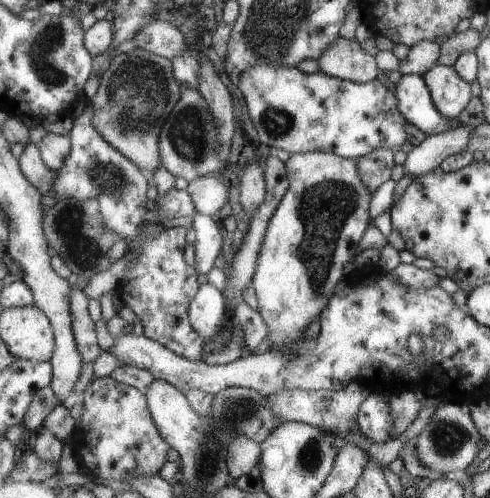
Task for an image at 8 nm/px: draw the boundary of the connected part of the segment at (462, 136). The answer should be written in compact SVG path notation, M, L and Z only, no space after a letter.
M459 123L443 132L427 135L406 154L404 174L415 178L438 167L442 160L466 148L472 130L471 126Z

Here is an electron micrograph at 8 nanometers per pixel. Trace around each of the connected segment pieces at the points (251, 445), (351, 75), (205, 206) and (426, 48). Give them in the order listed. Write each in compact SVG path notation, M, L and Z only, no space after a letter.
M237 436L229 441L227 452L228 474L234 480L242 474L247 475L255 464L259 464L260 452L260 445L249 440L246 436Z
M338 38L316 60L319 72L342 81L364 83L376 78L375 59L354 40Z
M205 175L188 181L185 190L192 198L196 212L210 217L216 217L229 194L227 183L216 175Z
M424 40L408 48L407 55L399 61L398 72L401 75L422 76L436 64L440 53L439 43Z

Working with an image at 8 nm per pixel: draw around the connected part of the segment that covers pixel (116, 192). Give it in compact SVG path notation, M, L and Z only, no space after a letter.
M87 101L87 105L85 107L85 109L83 110L83 112L75 119L74 121L74 127L73 127L73 130L71 132L71 137L72 137L72 145L73 145L73 150L71 151L71 154L67 157L67 160L65 160L65 166L62 166L60 168L59 171L55 171L57 172L57 174L55 174L55 180L56 180L56 184L54 185L54 187L52 188L52 190L50 191L50 193L52 193L54 196L57 196L57 197L60 197L60 199L65 199L65 198L76 198L76 199L79 199L81 201L83 200L89 200L89 199L97 199L99 202L100 202L100 209L101 209L101 212L102 212L102 217L104 218L104 221L105 221L105 224L109 227L109 230L112 230L113 232L116 232L116 233L119 233L122 238L124 237L126 239L125 243L127 244L127 249L128 248L128 244L137 236L137 235L141 235L140 234L140 226L141 226L141 223L142 223L142 216L143 216L143 213L145 211L147 211L147 206L145 205L145 201L147 200L147 198L145 197L145 192L147 192L147 189L149 187L149 180L147 178L147 174L142 172L138 167L136 167L131 161L130 159L128 158L125 158L125 155L122 155L121 154L121 151L120 150L117 150L117 147L116 146L113 146L110 142L107 142L107 140L105 140L105 138L103 138L103 135L97 130L97 127L93 124L93 119L94 119L94 114L95 114L95 109L94 109L94 106L90 103L90 101Z

